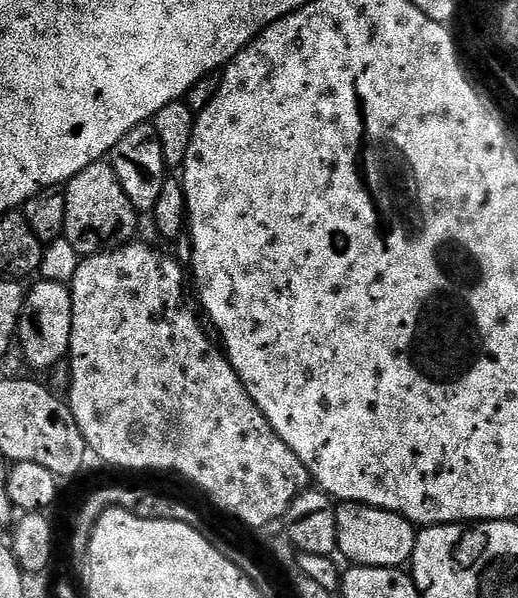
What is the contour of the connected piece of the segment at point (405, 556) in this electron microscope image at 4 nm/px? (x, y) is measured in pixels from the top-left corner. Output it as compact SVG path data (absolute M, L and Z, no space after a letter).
M343 504L338 508L340 510L336 509L334 516L340 555L352 558L351 562L360 566L402 567L410 563L411 554L415 551L417 530L406 518L362 504Z

